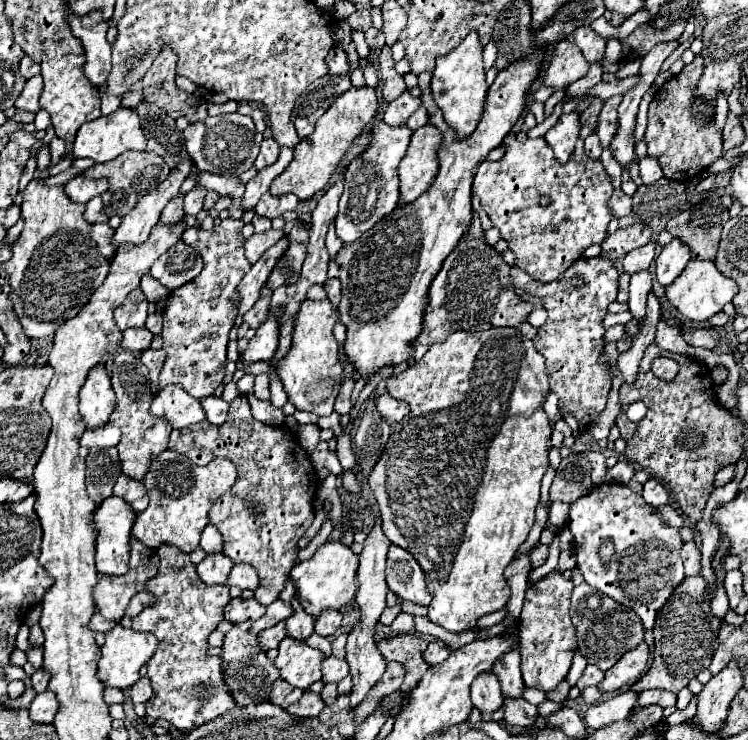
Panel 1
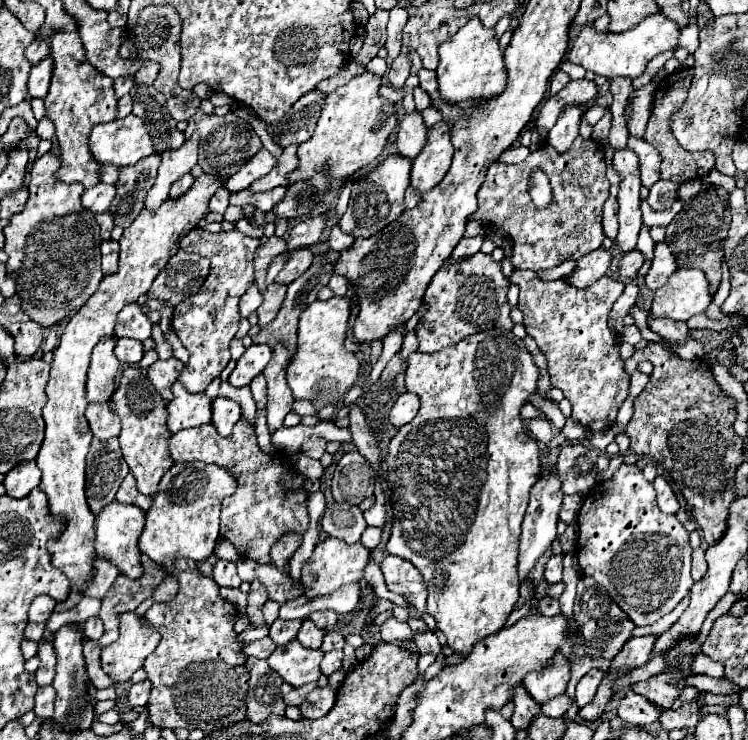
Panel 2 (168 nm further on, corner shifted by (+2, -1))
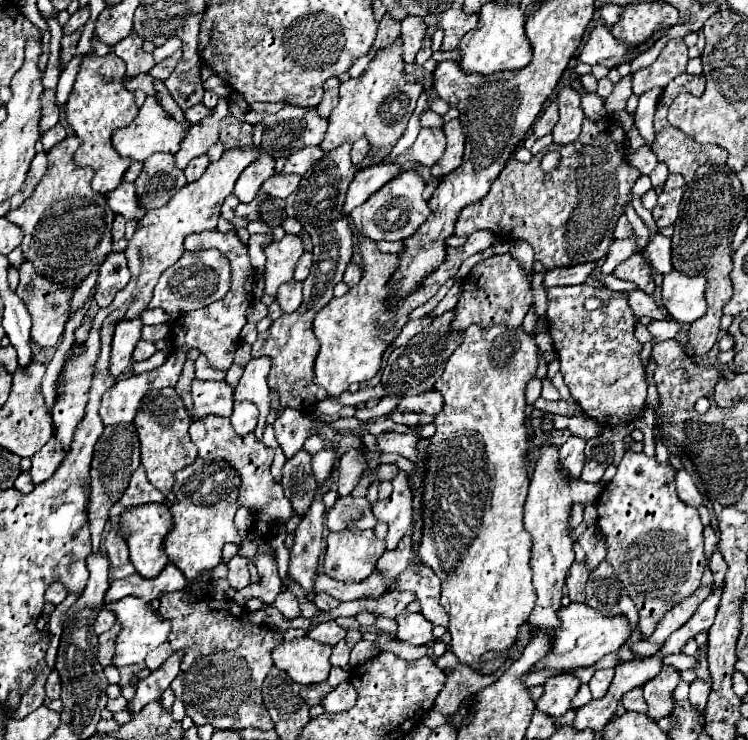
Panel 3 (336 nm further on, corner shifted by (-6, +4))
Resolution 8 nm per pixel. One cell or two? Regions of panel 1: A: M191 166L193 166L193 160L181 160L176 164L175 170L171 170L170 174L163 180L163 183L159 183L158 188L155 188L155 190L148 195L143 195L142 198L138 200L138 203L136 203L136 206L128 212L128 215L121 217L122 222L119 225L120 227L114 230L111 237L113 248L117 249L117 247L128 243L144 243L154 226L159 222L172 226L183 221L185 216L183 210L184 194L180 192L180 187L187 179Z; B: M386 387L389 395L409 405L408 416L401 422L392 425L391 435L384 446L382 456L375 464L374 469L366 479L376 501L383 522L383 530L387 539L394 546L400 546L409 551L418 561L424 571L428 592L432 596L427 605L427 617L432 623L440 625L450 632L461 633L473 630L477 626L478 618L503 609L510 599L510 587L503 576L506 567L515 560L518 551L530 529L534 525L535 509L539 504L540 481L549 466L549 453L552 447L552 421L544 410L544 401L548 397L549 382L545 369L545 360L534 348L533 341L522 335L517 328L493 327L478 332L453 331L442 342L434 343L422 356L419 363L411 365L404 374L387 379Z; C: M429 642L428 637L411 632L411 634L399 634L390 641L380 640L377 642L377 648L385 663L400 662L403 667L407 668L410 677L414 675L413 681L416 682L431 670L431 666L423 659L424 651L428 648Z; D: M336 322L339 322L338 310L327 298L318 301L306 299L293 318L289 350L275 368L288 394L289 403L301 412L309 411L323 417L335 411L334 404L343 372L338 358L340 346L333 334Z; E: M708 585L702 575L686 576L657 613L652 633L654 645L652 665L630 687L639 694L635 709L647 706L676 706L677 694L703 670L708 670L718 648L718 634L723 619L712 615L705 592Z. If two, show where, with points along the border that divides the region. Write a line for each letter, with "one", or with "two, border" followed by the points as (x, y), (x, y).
A: two, border (179, 192), (161, 210), (159, 221)
B: one
C: one
D: one
E: two, border (639, 694), (647, 688), (665, 689), (676, 694)

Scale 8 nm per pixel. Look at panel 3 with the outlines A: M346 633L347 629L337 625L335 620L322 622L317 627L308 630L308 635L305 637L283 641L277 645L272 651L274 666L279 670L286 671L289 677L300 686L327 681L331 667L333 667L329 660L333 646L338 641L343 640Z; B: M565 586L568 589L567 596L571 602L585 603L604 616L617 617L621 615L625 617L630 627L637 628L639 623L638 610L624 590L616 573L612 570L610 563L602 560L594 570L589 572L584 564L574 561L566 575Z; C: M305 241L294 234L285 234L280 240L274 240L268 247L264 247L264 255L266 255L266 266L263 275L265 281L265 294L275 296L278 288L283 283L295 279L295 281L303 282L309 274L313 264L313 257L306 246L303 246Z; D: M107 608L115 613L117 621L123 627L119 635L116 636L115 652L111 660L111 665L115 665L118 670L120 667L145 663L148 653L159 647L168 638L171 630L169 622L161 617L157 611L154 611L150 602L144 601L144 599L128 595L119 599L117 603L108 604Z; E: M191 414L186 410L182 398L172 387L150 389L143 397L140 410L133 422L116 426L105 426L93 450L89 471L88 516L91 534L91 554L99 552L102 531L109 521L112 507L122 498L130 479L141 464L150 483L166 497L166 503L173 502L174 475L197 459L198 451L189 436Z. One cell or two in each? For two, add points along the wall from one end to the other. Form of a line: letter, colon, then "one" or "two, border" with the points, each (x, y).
A: two, border (307, 636), (320, 642), (332, 646)
B: two, border (589, 572), (584, 584), (585, 602)
C: two, border (306, 247), (297, 259), (293, 278)
D: one
E: two, border (133, 422), (133, 427), (137, 434), (141, 463)

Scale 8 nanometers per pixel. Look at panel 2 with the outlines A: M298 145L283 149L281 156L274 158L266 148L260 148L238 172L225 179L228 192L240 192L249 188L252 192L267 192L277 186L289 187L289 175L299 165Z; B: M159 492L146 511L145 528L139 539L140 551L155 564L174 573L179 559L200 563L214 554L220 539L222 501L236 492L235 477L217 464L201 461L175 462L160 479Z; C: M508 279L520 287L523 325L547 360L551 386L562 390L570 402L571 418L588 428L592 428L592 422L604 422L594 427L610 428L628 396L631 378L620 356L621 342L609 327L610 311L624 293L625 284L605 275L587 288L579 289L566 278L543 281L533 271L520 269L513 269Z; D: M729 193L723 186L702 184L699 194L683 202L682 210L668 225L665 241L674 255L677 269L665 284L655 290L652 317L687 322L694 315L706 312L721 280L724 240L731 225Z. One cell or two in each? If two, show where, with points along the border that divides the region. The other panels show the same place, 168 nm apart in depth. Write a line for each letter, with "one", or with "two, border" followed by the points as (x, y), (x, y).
A: two, border (277, 160), (267, 173), (256, 179), (249, 186), (249, 189)
B: one
C: one
D: two, border (677, 269), (699, 269), (707, 279), (708, 290), (712, 297)

